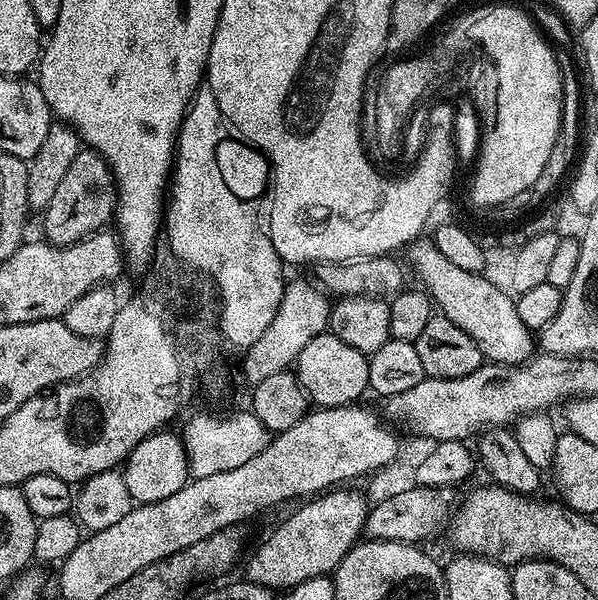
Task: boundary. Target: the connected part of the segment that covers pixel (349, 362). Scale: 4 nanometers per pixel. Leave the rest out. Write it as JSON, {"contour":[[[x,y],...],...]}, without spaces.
{"contour":[[[327,332],[318,334],[304,344],[304,352],[300,352],[296,363],[296,373],[299,384],[306,389],[307,399],[315,407],[349,406],[357,403],[362,393],[370,390],[369,363],[367,355]]]}

